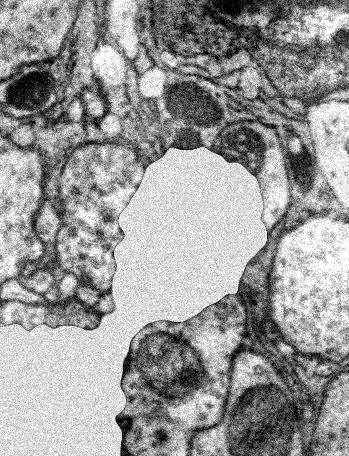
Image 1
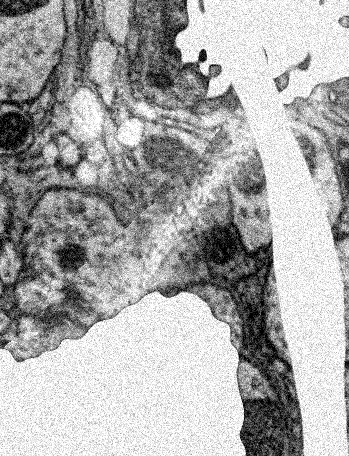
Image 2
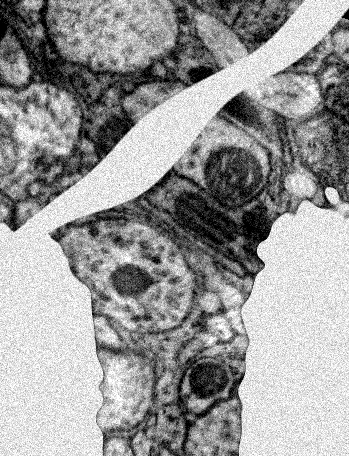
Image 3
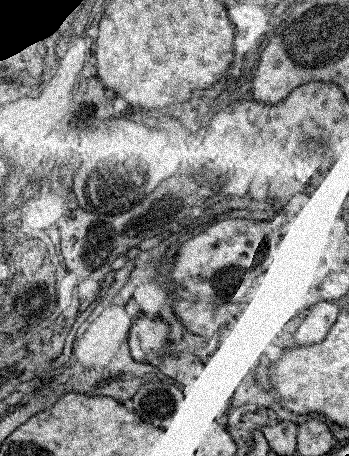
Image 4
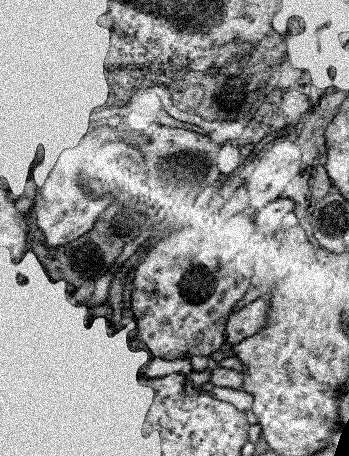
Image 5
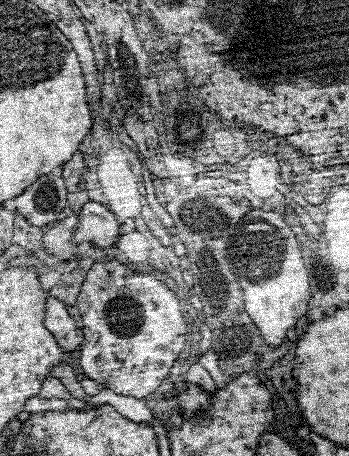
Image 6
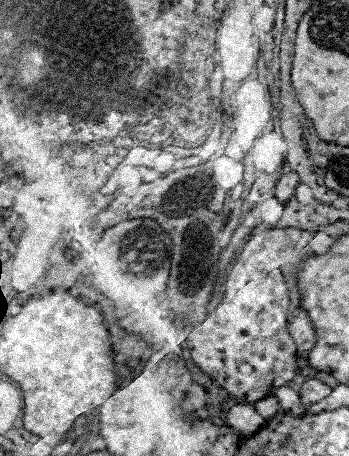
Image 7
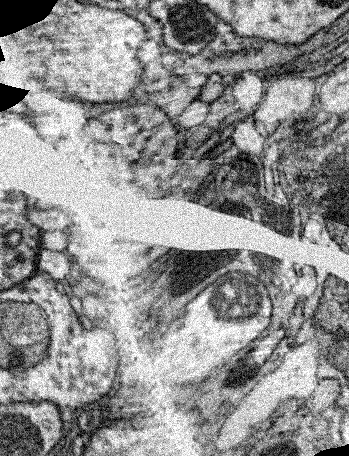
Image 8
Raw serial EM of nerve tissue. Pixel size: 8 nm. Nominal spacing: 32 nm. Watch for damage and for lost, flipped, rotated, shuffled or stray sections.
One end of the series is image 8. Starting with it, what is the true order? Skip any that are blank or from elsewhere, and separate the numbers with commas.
8, 7, 1, 2, 3, 5, 4, 6

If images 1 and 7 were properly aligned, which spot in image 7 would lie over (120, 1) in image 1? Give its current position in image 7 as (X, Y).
(253, 89)

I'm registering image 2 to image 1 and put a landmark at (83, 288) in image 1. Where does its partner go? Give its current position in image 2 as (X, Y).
(73, 306)

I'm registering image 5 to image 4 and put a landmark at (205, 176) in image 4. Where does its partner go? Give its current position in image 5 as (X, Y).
(94, 261)

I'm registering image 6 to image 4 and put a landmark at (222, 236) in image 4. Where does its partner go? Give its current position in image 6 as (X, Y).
(172, 326)

